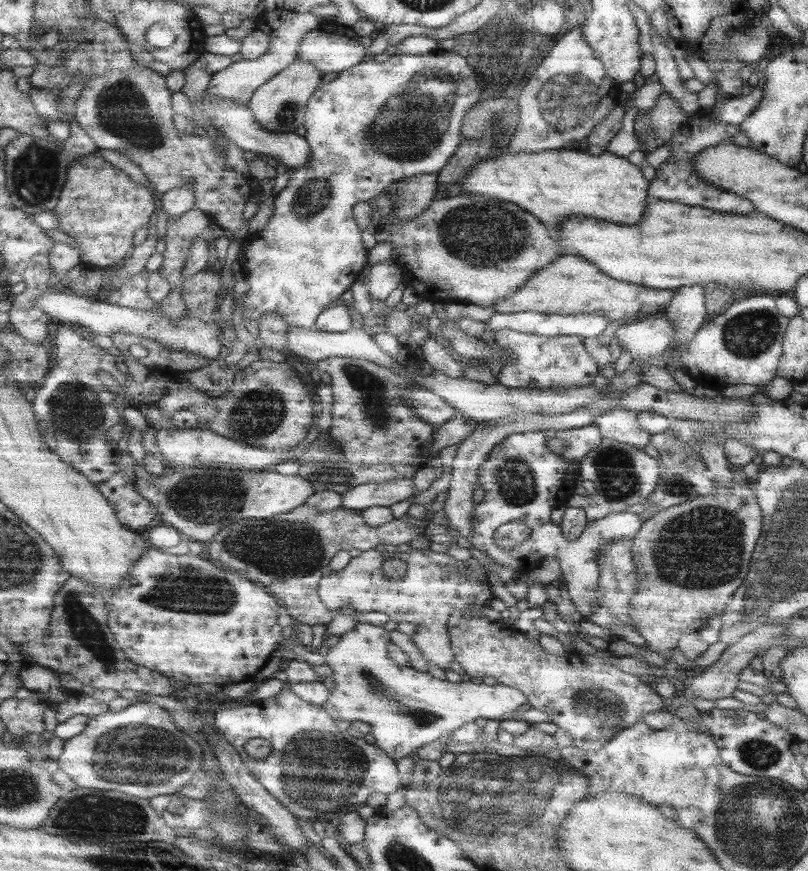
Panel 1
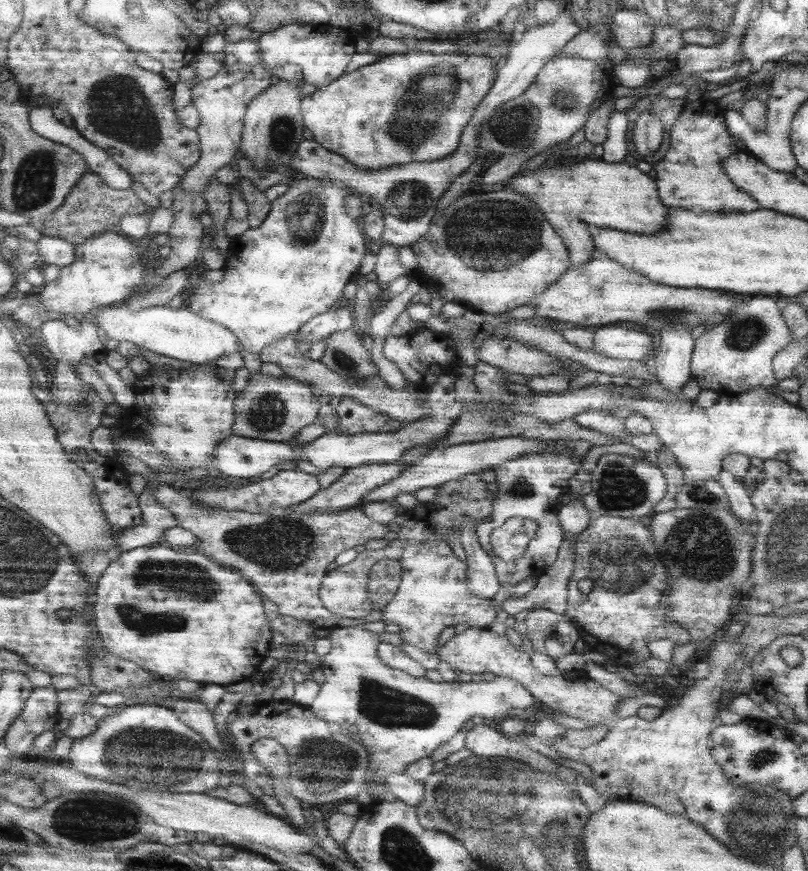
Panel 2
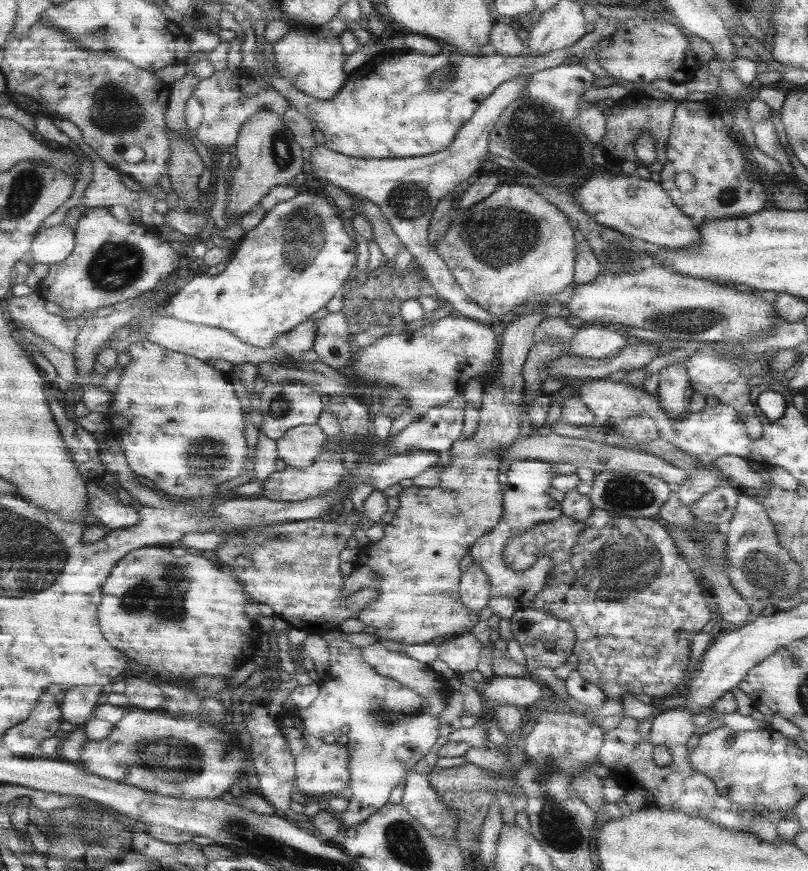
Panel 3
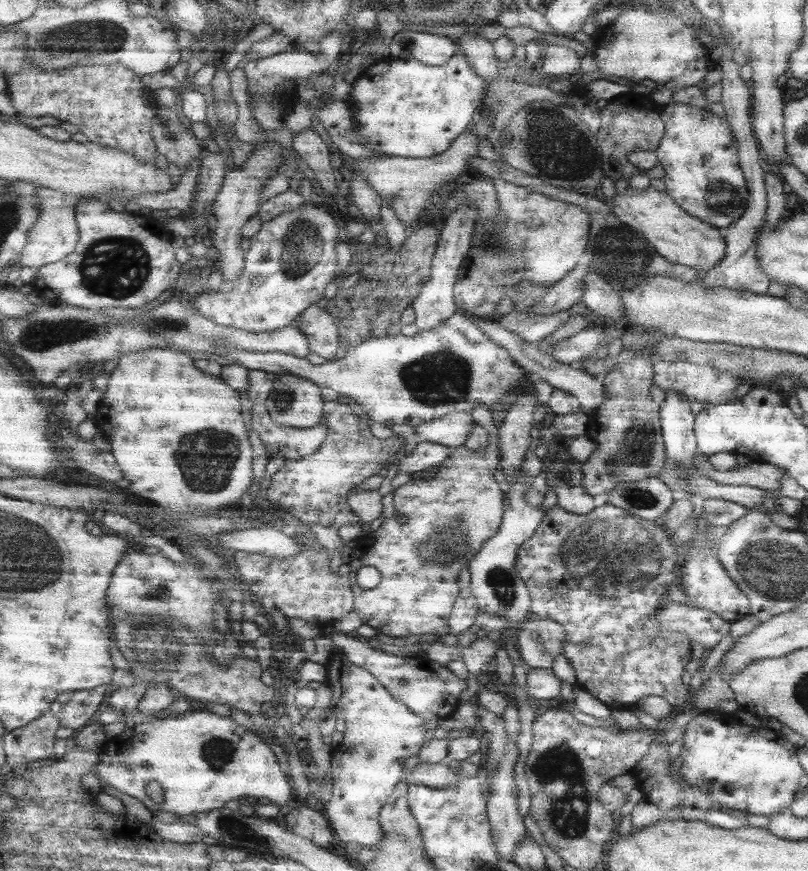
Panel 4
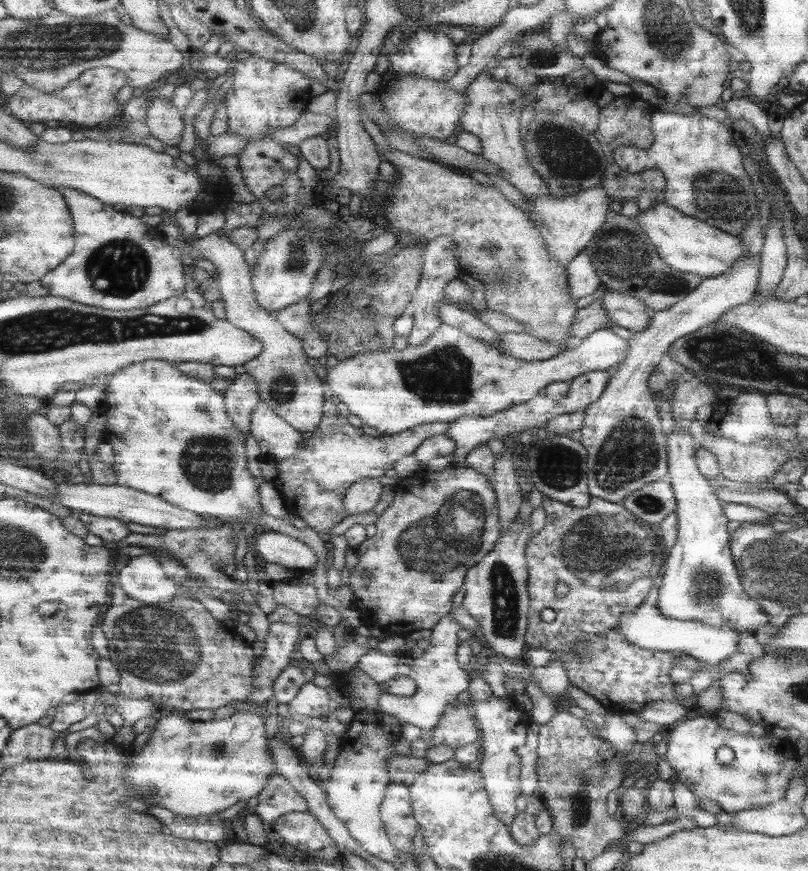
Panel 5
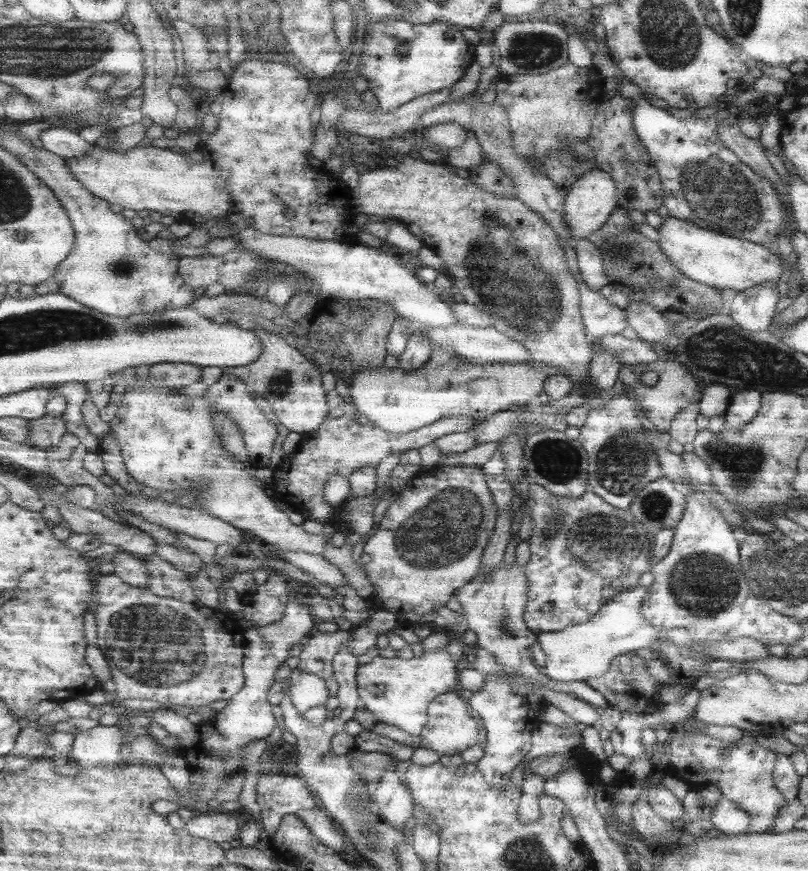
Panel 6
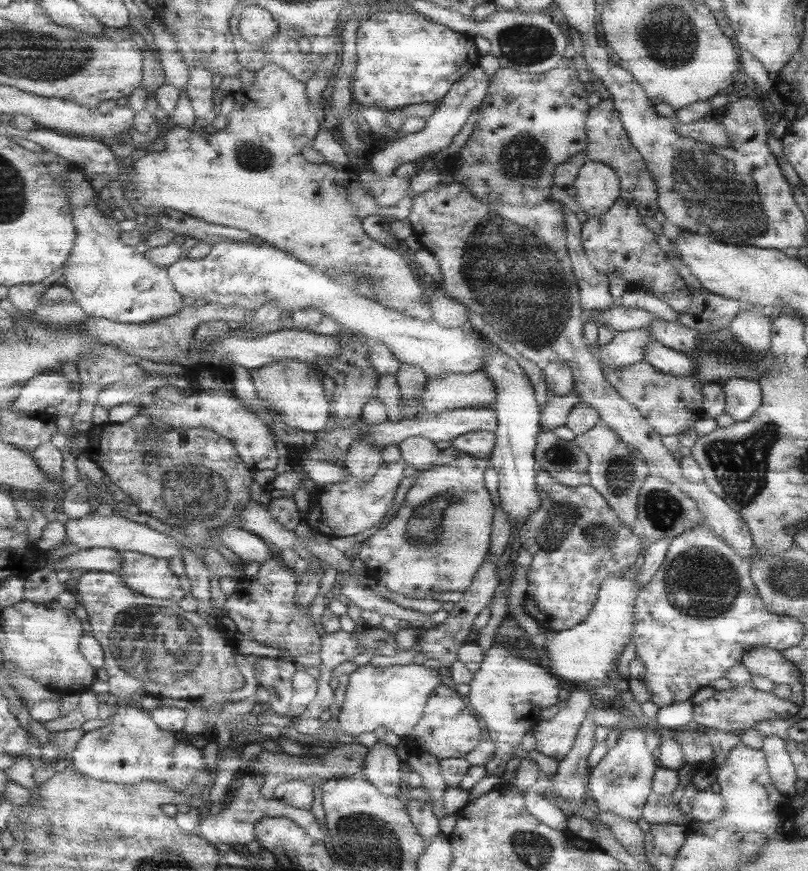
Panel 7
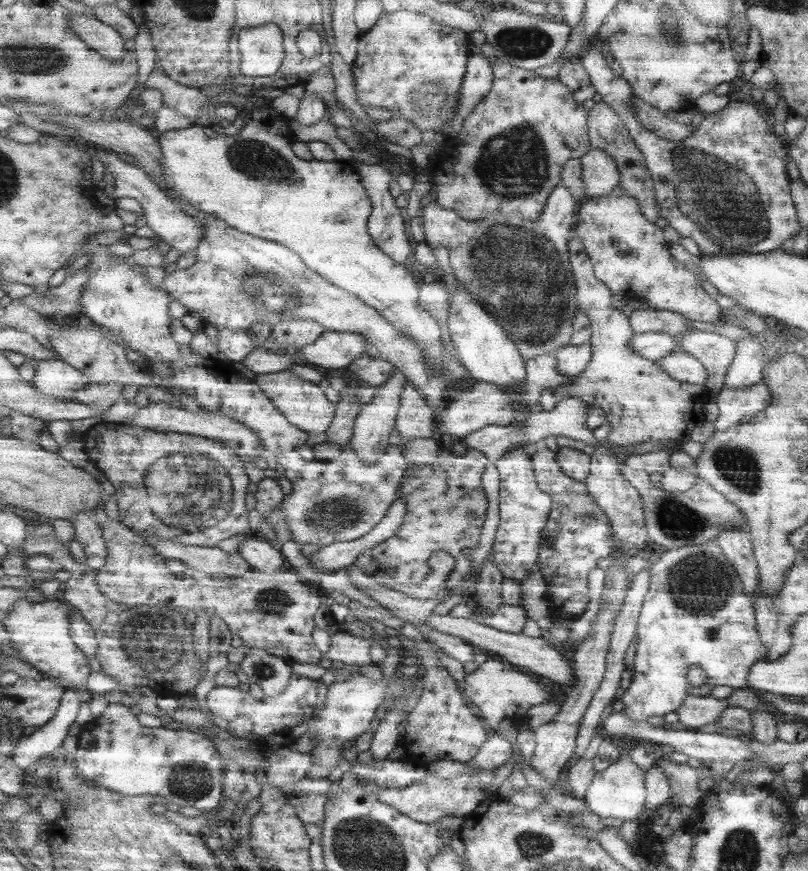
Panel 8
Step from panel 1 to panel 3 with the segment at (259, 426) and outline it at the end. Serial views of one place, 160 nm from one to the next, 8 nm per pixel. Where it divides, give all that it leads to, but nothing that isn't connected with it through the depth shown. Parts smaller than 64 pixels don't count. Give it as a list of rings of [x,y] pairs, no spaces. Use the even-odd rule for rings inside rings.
[[[301,383],[266,385],[261,392],[260,412],[264,418],[261,431],[269,438],[279,440],[287,431],[301,425],[318,424],[322,413],[327,410],[321,393]]]

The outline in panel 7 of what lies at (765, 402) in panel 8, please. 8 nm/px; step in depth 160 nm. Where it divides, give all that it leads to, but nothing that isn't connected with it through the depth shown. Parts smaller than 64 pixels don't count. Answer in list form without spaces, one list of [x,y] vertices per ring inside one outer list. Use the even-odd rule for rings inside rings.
[[[729,378],[722,382],[724,413],[731,416],[735,424],[747,420],[760,405],[758,382],[743,378]]]

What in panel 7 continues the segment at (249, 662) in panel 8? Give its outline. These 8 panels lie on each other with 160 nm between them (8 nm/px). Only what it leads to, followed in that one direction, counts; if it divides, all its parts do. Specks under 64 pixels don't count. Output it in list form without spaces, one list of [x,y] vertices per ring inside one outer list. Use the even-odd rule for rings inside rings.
[[[262,658],[255,665],[255,677],[260,686],[269,694],[269,707],[277,715],[289,717],[289,709],[294,697],[294,674],[297,666],[292,660],[281,662],[273,658]]]

